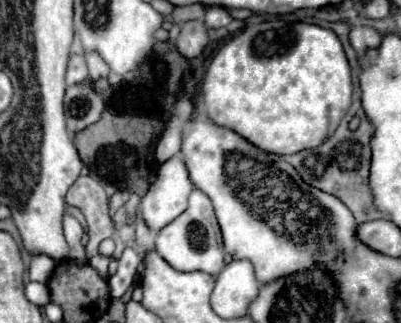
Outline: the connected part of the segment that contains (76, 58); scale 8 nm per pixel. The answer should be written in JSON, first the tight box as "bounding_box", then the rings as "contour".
{"bounding_box":[67,55,89,83],"contour":[[[73,55],[69,59],[69,67],[67,67],[67,83],[81,83],[89,79],[89,71],[87,71],[87,61],[83,55]]]}

